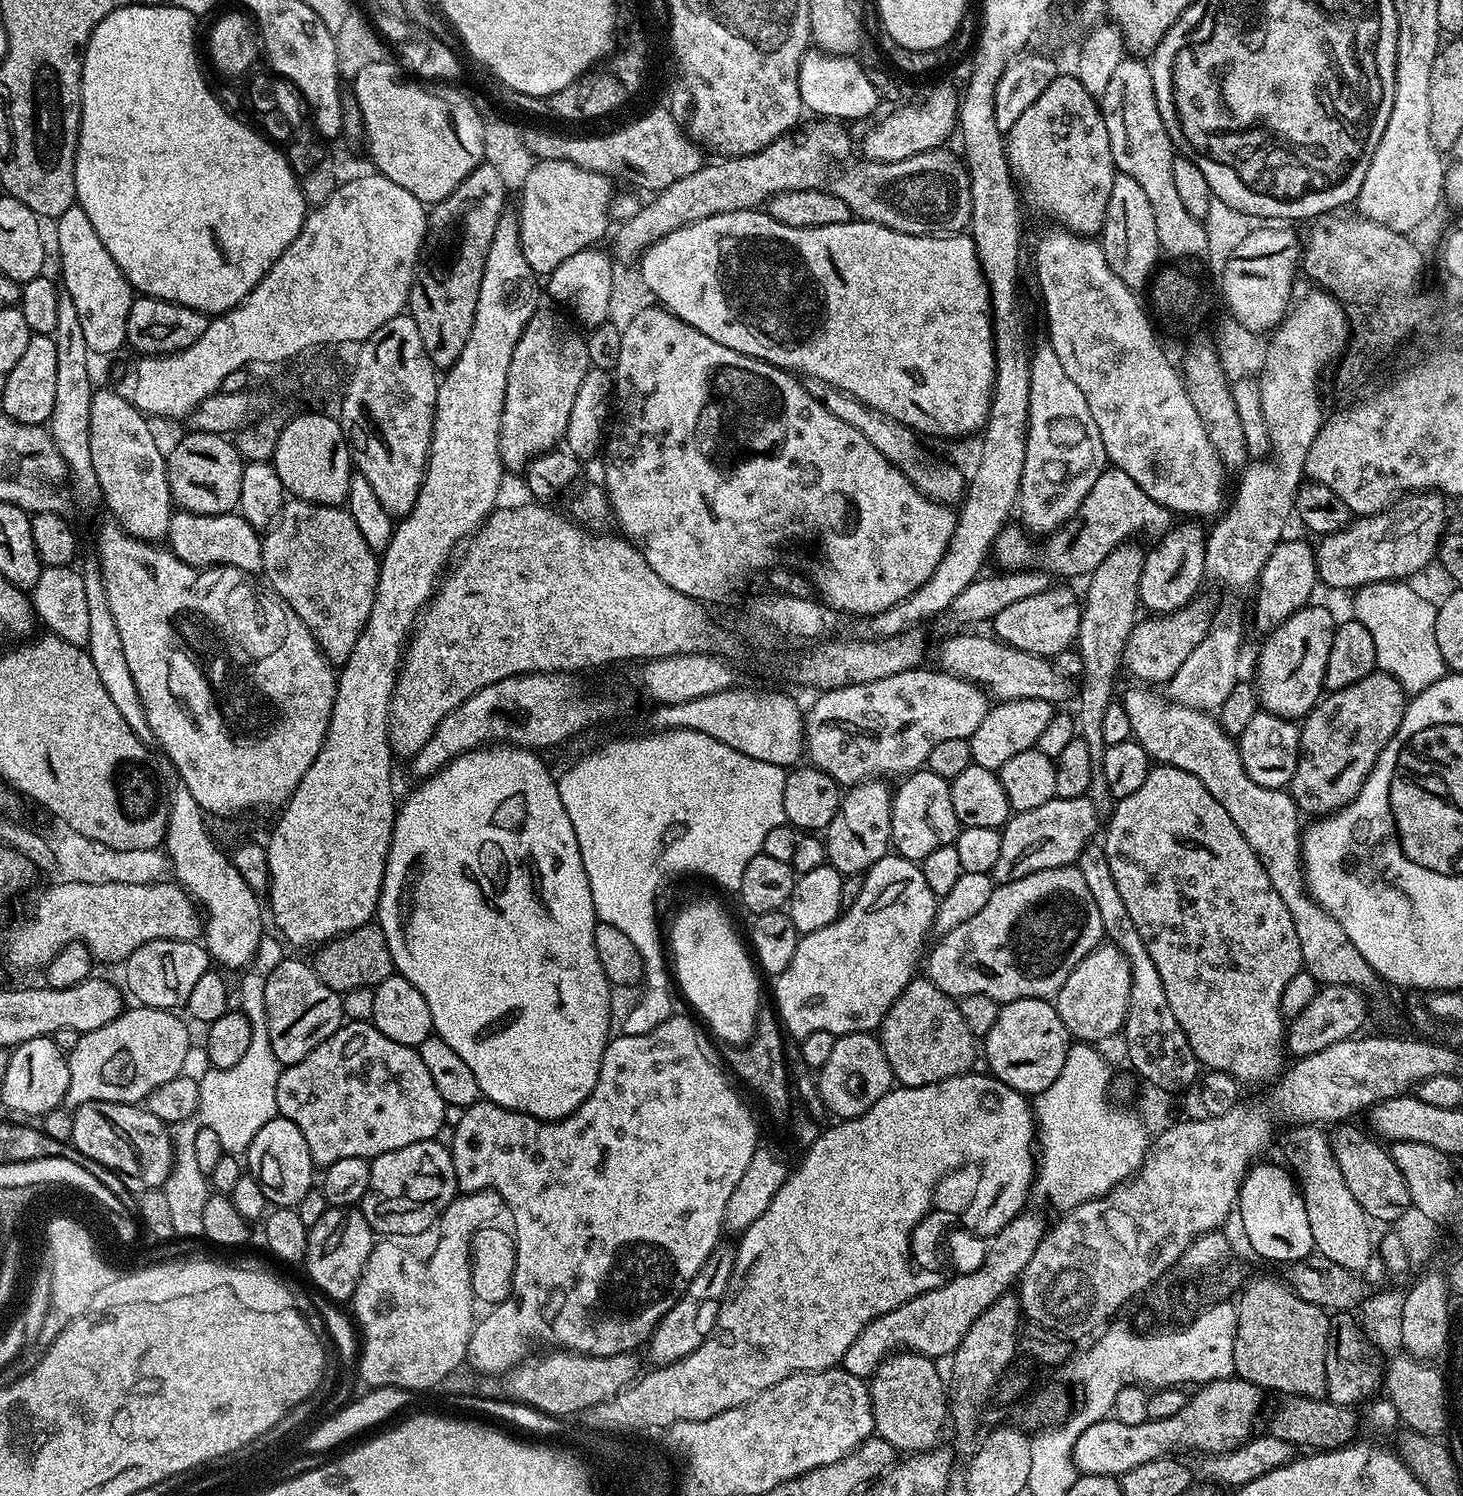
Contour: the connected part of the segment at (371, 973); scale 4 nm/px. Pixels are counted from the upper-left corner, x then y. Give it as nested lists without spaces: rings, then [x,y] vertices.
[[[376,922],[366,923],[344,936],[337,936],[327,944],[319,945],[314,955],[316,960],[313,959],[311,965],[318,978],[322,978],[330,990],[341,994],[355,988],[373,989],[394,972],[390,946],[386,946],[386,934]]]

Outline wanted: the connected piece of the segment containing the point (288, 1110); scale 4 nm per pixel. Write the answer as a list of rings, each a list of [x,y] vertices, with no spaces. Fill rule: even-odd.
[[[349,1020],[326,1042],[314,1046],[302,1062],[294,1062],[283,1069],[277,1084],[277,1110],[306,1138],[313,1165],[327,1166],[338,1158],[366,1158],[381,1156],[390,1150],[402,1150],[414,1142],[434,1140],[438,1128],[446,1123],[446,1105],[442,1094],[434,1087],[419,1051],[402,1045],[382,1034],[367,1020]]]

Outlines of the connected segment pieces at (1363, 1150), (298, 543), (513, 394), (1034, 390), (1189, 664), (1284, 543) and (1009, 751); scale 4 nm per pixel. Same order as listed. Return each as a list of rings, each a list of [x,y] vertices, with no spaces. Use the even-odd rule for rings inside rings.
[[[1339,1125],[1338,1132],[1336,1134],[1334,1132],[1332,1136],[1332,1149],[1338,1160],[1343,1181],[1346,1182],[1350,1194],[1354,1195],[1369,1219],[1392,1224],[1411,1206],[1405,1176],[1398,1170],[1391,1153],[1386,1148],[1383,1149],[1379,1141],[1374,1142],[1366,1133],[1350,1125]]]
[[[289,499],[279,516],[262,536],[262,573],[275,592],[294,614],[308,627],[324,657],[334,666],[343,666],[354,650],[354,642],[362,634],[374,606],[376,583],[380,573],[377,553],[366,546],[354,518],[347,507],[334,504],[315,504],[309,500]]]
[[[545,306],[539,307],[526,324],[526,329],[524,329],[521,338],[518,340],[518,344],[514,348],[514,353],[510,360],[509,371],[506,376],[506,398],[503,399],[502,422],[499,428],[499,456],[503,460],[505,469],[509,471],[523,471],[533,457],[551,451],[557,445],[555,443],[557,441],[559,443],[565,437],[570,411],[572,411],[574,399],[576,398],[576,394],[578,394],[578,388],[580,388],[584,376],[586,376],[591,368],[587,339],[582,334],[581,336],[578,334],[577,330],[579,331],[579,329],[561,311],[558,311],[558,313],[550,308],[544,307]]]
[[[1046,338],[1040,339],[1041,341],[1033,345],[1030,357],[1029,368],[1031,370],[1030,376],[1030,414],[1028,415],[1028,430],[1027,430],[1027,446],[1026,446],[1026,460],[1022,468],[1022,482],[1020,483],[1020,498],[1018,501],[1018,512],[1022,514],[1021,523],[1023,527],[1030,531],[1033,535],[1045,534],[1051,535],[1061,525],[1067,523],[1076,515],[1082,502],[1089,496],[1090,490],[1094,488],[1094,483],[1101,477],[1104,471],[1108,468],[1108,455],[1105,452],[1105,446],[1102,443],[1102,434],[1099,433],[1098,426],[1095,425],[1094,414],[1090,411],[1090,406],[1087,405],[1086,398],[1083,397],[1082,390],[1071,381],[1067,376],[1066,370],[1062,367],[1062,362],[1058,359],[1058,354],[1055,353],[1051,343]]]
[[[1224,604],[1215,609],[1212,626],[1208,636],[1190,650],[1186,662],[1178,666],[1171,680],[1166,685],[1166,696],[1169,701],[1205,710],[1218,710],[1230,690],[1238,683],[1236,667],[1240,664],[1240,639],[1244,636],[1244,624],[1240,621],[1240,608],[1236,604]]]
[[[1285,538],[1277,544],[1274,554],[1266,558],[1266,566],[1262,566],[1262,574],[1255,589],[1256,596],[1256,628],[1260,634],[1267,634],[1277,628],[1290,614],[1294,614],[1313,599],[1312,591],[1318,588],[1316,574],[1316,554],[1313,545],[1304,540]]]
[[[1022,698],[1021,700],[1002,700],[989,707],[986,718],[978,725],[978,730],[968,737],[968,745],[972,751],[972,763],[999,770],[1014,754],[1022,754],[1022,750],[1037,747],[1046,726],[1050,725],[1054,715],[1053,701],[1042,698]]]

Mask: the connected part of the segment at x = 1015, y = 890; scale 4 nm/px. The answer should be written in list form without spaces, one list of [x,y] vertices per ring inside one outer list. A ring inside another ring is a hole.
[[[1065,866],[1038,870],[993,887],[990,902],[986,902],[986,906],[982,906],[974,918],[963,920],[939,939],[932,953],[930,948],[926,956],[927,979],[947,996],[959,998],[966,994],[986,994],[986,998],[994,998],[1005,1005],[1022,998],[1051,1001],[1058,990],[1062,990],[1062,982],[1070,978],[1070,970],[1074,970],[1074,966],[1078,966],[1086,954],[1100,947],[1105,934],[1097,903],[1085,879],[1076,866]]]

